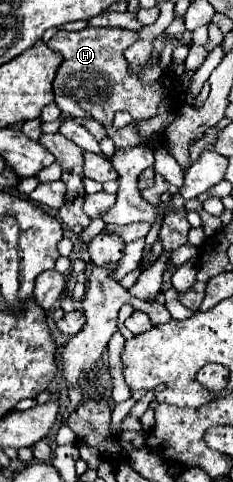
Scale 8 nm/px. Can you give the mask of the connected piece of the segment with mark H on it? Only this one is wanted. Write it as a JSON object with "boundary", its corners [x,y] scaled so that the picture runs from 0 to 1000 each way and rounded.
{"boundary":[[[369,56],[352,64],[249,64],[215,85],[206,98],[266,114],[266,131],[240,147],[240,164],[223,172],[240,218],[266,226],[266,234],[292,234],[326,247],[386,243],[429,251],[464,280],[489,288],[498,309],[541,309],[601,297],[601,280],[584,272],[584,259],[558,255],[524,263],[515,272],[489,268],[481,251],[506,230],[549,230],[575,251],[644,247],[670,239],[678,214],[695,205],[721,205],[747,226],[773,226],[764,214],[781,214],[781,193],[755,185],[747,164],[695,156],[687,168],[652,176],[609,176],[592,156],[549,151],[549,131],[532,122],[532,106],[592,81],[584,64],[549,60],[481,60],[481,56]]]}

